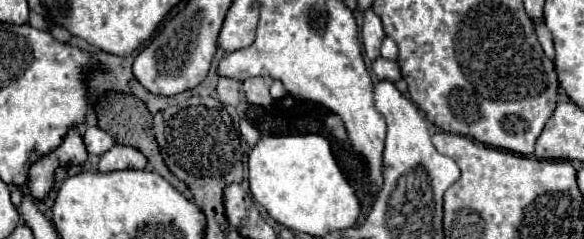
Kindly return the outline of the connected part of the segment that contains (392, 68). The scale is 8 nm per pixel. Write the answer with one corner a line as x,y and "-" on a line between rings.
378,57
372,63
372,71
376,73
378,79
386,79
386,81
392,81
392,83
396,83
400,79
400,69
398,69
396,61
388,61
388,59

